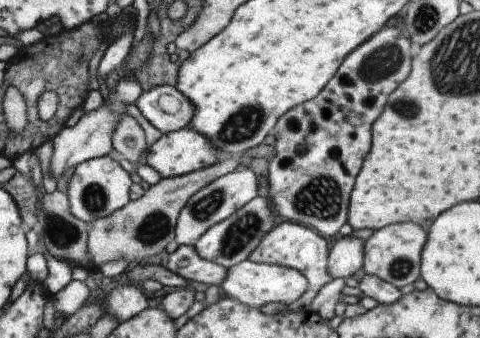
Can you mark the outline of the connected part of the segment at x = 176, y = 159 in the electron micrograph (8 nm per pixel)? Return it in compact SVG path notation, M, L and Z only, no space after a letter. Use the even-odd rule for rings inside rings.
M189 126L163 134L146 150L146 165L161 178L173 178L214 165L223 157Z

